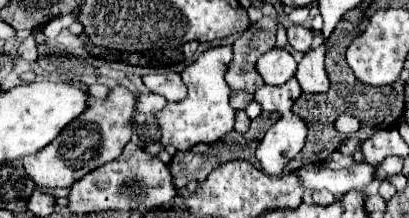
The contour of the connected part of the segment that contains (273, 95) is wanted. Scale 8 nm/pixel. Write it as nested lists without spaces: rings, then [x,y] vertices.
[[[291,78],[281,86],[263,86],[253,96],[255,96],[255,102],[259,102],[265,112],[285,114],[291,110],[293,102],[299,98],[299,94],[301,94],[299,82],[297,82],[297,78]]]

